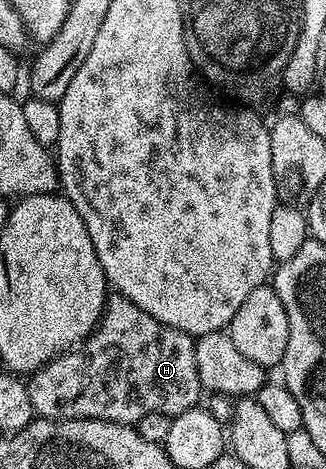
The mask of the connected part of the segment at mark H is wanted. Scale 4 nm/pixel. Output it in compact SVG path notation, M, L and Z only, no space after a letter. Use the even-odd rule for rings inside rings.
M111 293L98 327L80 348L66 351L29 375L26 387L35 415L52 422L77 418L136 424L148 412L175 415L199 405L204 391L196 372L195 339L160 324L132 300Z

